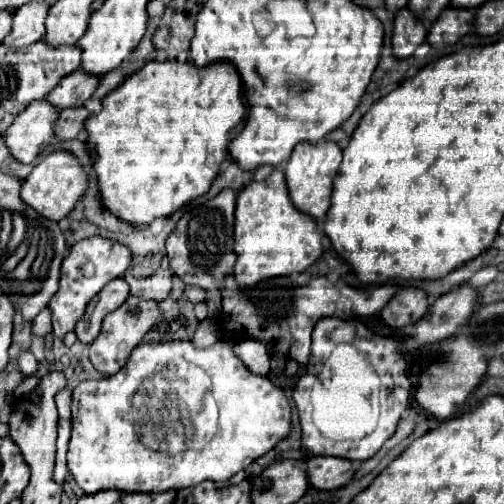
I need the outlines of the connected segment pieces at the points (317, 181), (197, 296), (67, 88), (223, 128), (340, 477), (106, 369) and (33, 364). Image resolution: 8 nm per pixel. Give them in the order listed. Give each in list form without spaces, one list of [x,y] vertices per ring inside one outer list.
[[[318,141],[318,143],[298,143],[284,167],[290,199],[302,213],[312,215],[314,219],[324,219],[330,209],[330,197],[332,197],[332,181],[342,163],[342,149],[334,141]]]
[[[186,285],[184,289],[184,294],[188,296],[189,300],[193,303],[199,303],[200,301],[206,301],[206,293],[204,289],[193,285]]]
[[[76,69],[70,75],[66,75],[56,85],[56,89],[52,89],[52,95],[48,95],[48,101],[58,109],[84,105],[84,101],[92,97],[98,85],[100,85],[100,77],[86,73],[84,69]]]
[[[170,59],[168,61],[148,61],[142,69],[134,71],[118,89],[108,93],[102,101],[102,111],[96,115],[90,115],[88,123],[86,123],[86,131],[88,131],[86,141],[88,141],[90,151],[94,153],[94,171],[98,175],[98,189],[100,189],[102,205],[106,209],[110,209],[118,219],[128,221],[130,225],[140,225],[140,227],[150,225],[158,217],[172,215],[184,203],[204,195],[210,189],[214,177],[220,171],[222,161],[228,155],[228,143],[242,131],[244,123],[246,123],[246,105],[242,99],[242,81],[240,81],[240,73],[236,71],[236,67],[232,63],[216,61],[216,63],[210,63],[208,67],[196,67],[192,61],[184,61],[184,63],[176,61],[176,59],[172,59],[172,61]]]
[[[310,457],[306,471],[316,489],[340,489],[354,479],[352,461],[342,457]]]
[[[128,297],[126,303],[122,303],[116,311],[108,313],[102,323],[100,335],[90,345],[90,361],[102,375],[114,375],[118,373],[124,363],[128,361],[134,347],[140,345],[144,335],[156,327],[162,321],[162,309],[158,301],[152,299],[140,299],[140,297]]]
[[[24,349],[24,351],[20,351],[20,355],[18,355],[18,365],[20,365],[20,369],[22,369],[24,373],[34,375],[34,373],[36,373],[36,367],[38,367],[38,361],[36,361],[36,357],[32,355],[30,349]]]

